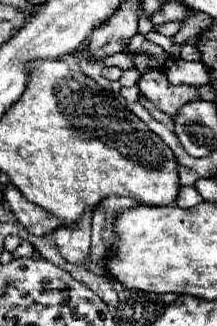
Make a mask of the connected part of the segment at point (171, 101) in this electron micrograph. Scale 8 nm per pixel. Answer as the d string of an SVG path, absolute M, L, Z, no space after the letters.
M153 70L141 76L139 80L139 90L165 114L171 118L177 114L177 110L187 104L197 100L197 88L195 86L173 86L169 84L167 76L163 70Z

